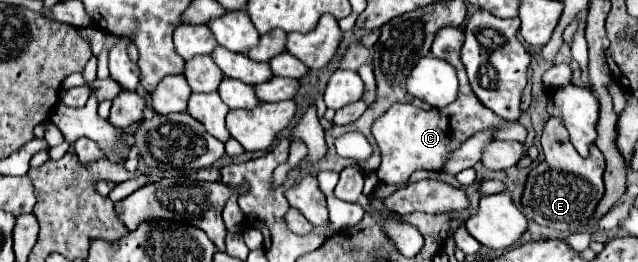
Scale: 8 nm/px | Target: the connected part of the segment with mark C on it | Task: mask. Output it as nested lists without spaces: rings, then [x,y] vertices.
[[[441,28],[433,42],[433,56],[447,60],[457,68],[459,76],[459,98],[437,110],[426,112],[414,107],[412,104],[395,104],[391,106],[375,124],[373,124],[373,136],[381,148],[383,162],[377,170],[377,176],[381,182],[387,184],[405,184],[409,176],[417,170],[441,170],[443,162],[453,154],[471,134],[483,130],[483,128],[495,128],[497,140],[519,140],[523,142],[527,138],[527,130],[519,122],[505,122],[503,118],[497,118],[491,114],[491,110],[483,108],[483,104],[471,94],[471,86],[467,82],[467,74],[463,70],[463,62],[459,58],[459,50],[463,44],[463,30],[461,28]]]

